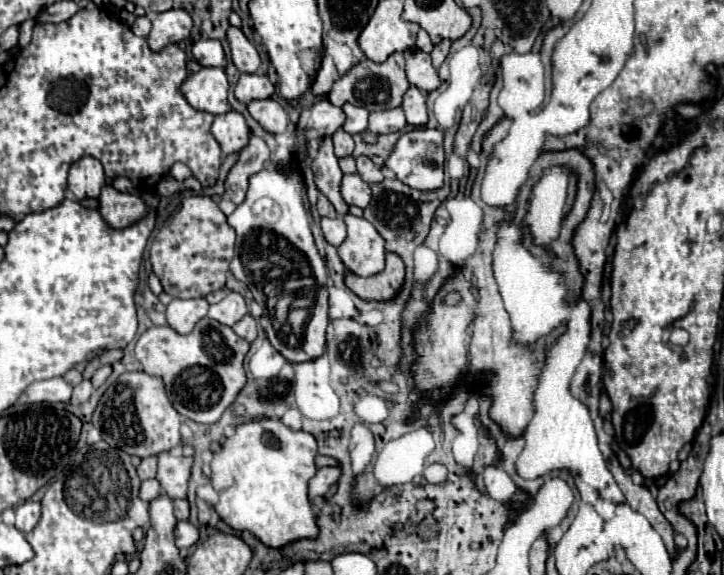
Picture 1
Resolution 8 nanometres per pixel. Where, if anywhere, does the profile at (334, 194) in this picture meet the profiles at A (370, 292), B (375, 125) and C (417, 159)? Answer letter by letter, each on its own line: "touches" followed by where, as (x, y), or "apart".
A: apart
B: apart
C: apart

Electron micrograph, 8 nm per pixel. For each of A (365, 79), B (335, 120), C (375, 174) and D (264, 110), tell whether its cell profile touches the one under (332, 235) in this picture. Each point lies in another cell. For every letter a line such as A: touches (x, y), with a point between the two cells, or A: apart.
A: apart
B: apart
C: apart
D: apart

